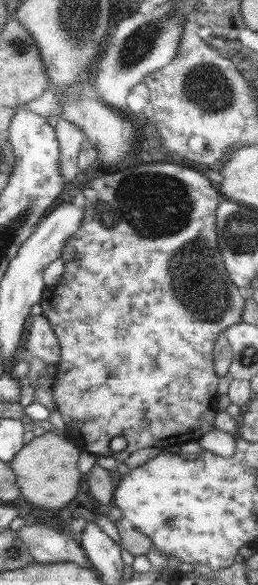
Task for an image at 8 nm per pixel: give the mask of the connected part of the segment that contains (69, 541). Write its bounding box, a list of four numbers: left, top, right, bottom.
[18,523,93,569]

